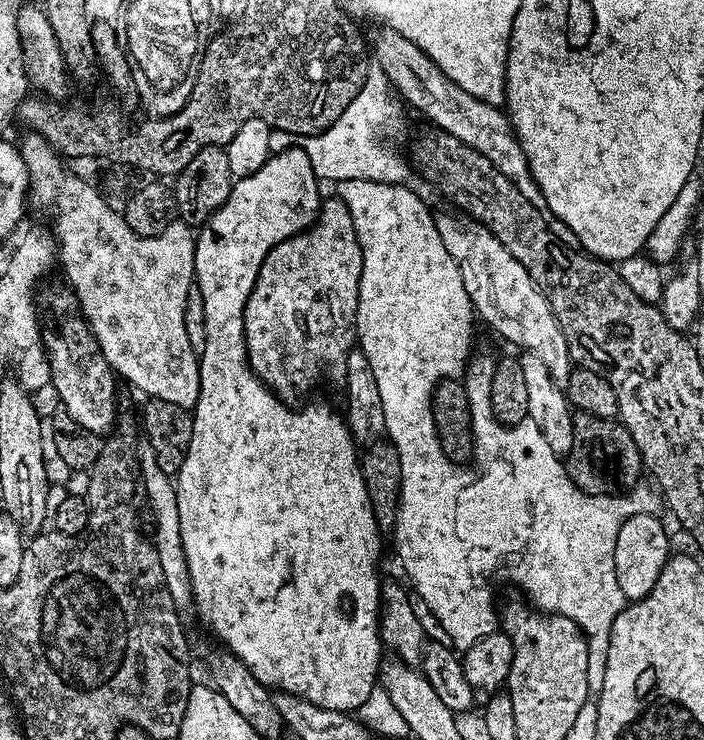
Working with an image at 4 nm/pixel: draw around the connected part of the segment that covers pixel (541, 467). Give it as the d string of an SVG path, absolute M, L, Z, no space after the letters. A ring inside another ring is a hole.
M473 355L462 377L466 398L468 399L468 409L472 415L472 439L475 441L474 461L476 460L476 465L473 468L464 468L468 466L461 466L457 461L447 456L445 452L426 451L425 448L417 444L409 446L408 454L400 454L400 501L396 511L396 528L400 530L402 528L425 528L426 531L432 532L437 546L440 547L437 552L404 552L400 556L400 564L404 567L409 582L416 587L415 595L426 602L427 606L430 606L434 617L438 618L438 622L442 624L442 629L446 630L455 647L460 650L467 650L470 646L474 646L474 642L478 642L482 638L486 638L491 632L497 631L498 608L497 605L492 605L492 583L496 579L500 579L513 580L514 583L520 584L521 590L525 592L523 595L539 611L570 618L584 631L584 635L588 638L588 691L596 694L604 687L604 667L606 666L606 654L610 646L610 630L614 626L614 618L618 618L618 614L626 607L622 586L618 586L618 574L614 574L614 542L618 542L618 530L622 526L622 522L634 514L659 513L662 508L662 500L651 487L648 489L644 488L645 486L637 486L631 492L606 496L592 496L589 492L583 492L568 477L567 467L562 463L561 457L556 456L554 450L550 450L550 445L546 443L546 438L543 437L536 422L526 419L518 425L506 426L500 424L494 416L490 402L491 379L494 376L496 363L495 359L488 356ZM448 540L452 540L453 548L444 548L447 546Z

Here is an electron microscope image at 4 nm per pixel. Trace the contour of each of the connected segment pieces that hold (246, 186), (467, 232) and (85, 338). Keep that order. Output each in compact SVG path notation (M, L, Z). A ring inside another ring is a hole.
M303 147L285 148L283 152L269 155L268 160L260 169L249 176L239 177L233 183L228 201L215 212L208 223L199 229L196 236L196 257L194 266L196 274L194 286L202 294L202 310L206 326L206 346L199 353L200 362L200 397L196 407L191 409L192 437L190 450L186 450L186 462L182 462L180 471L174 477L177 492L178 519L181 523L182 549L185 550L186 565L189 567L190 586L194 611L200 615L200 620L221 640L225 649L232 652L244 663L254 678L269 690L289 692L295 696L306 698L306 702L314 702L314 706L322 706L326 710L355 713L377 687L382 663L380 648L380 592L382 577L376 573L380 564L380 536L382 530L377 526L374 510L370 506L370 498L366 494L366 482L360 469L361 457L356 456L357 441L353 440L348 431L345 417L340 416L328 404L312 404L301 412L295 412L283 404L279 395L273 394L263 380L259 380L252 367L248 364L248 351L244 345L244 303L250 298L254 282L260 273L266 254L274 246L278 246L291 236L299 236L301 232L316 223L320 215L320 184L316 172L312 169L312 157ZM352 596L352 620L340 609L340 603Z
M437 215L436 229L446 250L450 250L450 258L454 258L462 274L466 294L470 294L470 302L477 317L483 323L485 320L502 339L524 348L520 350L525 353L542 358L554 382L567 385L574 365L566 334L562 334L562 326L558 326L558 318L554 318L550 302L534 278L526 274L526 266L522 266L522 262L518 262L518 258L514 258L514 254L510 254L510 250L506 250L506 246L502 246L494 234L490 234L490 230L471 218L456 216Z
M63 290L52 300L52 312L56 315L56 325L52 329L43 333L44 350L48 354L48 365L52 371L50 388L56 391L56 396L60 399L59 407L78 422L78 426L86 432L93 432L98 437L111 433L118 424L118 411L116 412L116 384L117 377L109 368L106 358L101 354L98 342L94 338L92 329L88 326L88 321L78 311L74 303L74 296L71 291Z

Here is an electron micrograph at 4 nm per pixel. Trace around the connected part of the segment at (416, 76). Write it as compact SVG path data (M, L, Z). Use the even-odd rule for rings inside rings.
M381 27L379 31L376 41L373 44L371 41L370 48L374 53L375 63L376 60L380 63L377 64L379 71L386 74L389 84L401 101L411 111L413 108L414 111L421 112L432 123L429 125L433 129L450 134L458 138L458 142L486 154L486 158L490 158L496 169L506 174L506 178L510 178L514 186L518 186L518 190L522 190L529 202L534 202L534 206L541 210L547 209L546 198L530 174L526 154L507 115L497 105L488 103L487 99L480 97L479 100L475 91L460 88L453 80L446 78L442 69L410 38L402 38L402 34L398 34L393 28Z

